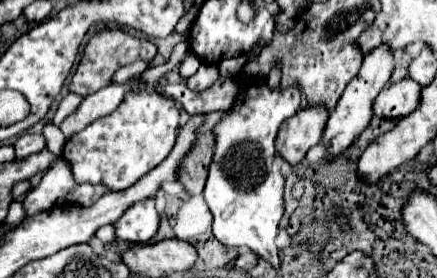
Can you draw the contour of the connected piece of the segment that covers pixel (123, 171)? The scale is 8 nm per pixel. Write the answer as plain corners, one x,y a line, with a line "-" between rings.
188,43
177,44
170,61
162,66
148,67
143,72
142,80
146,85
140,93
128,95
116,111
96,119
84,131
66,141
62,159
70,165
76,183
104,185
110,191
122,191
134,185
140,177
144,177
150,169
154,169
168,157
176,141
180,111
174,99
156,93
154,85
164,73
179,66
190,53

